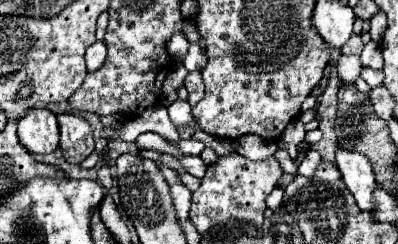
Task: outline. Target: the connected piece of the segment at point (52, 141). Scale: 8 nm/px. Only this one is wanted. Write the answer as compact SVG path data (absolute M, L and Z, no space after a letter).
M32 110L18 122L18 140L30 154L50 154L60 144L58 120L50 110Z

